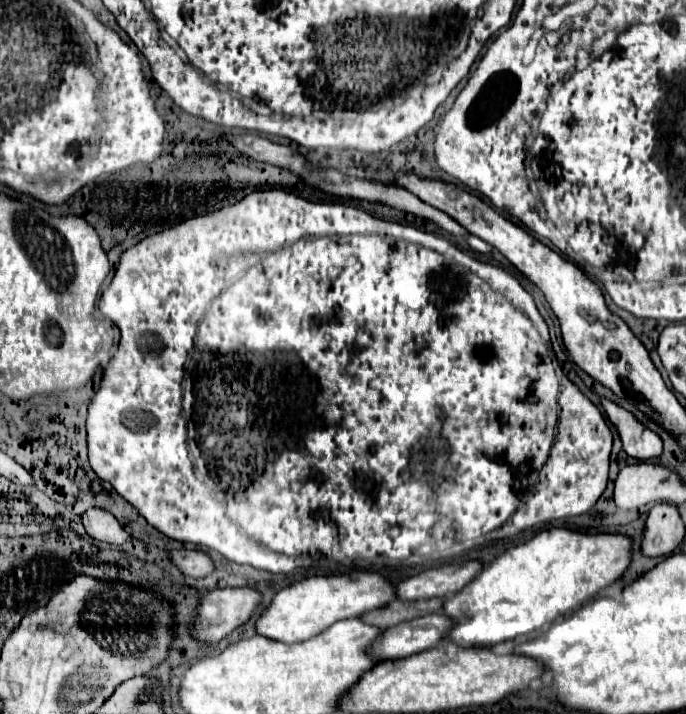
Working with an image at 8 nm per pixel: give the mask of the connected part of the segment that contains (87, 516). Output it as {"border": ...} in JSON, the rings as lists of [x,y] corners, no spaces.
{"border":[[[87,508],[83,514],[83,526],[87,530],[87,534],[95,540],[101,540],[101,542],[109,542],[109,544],[115,544],[115,546],[123,546],[131,536],[123,530],[123,526],[117,522],[117,518],[103,510],[103,508]]]}

